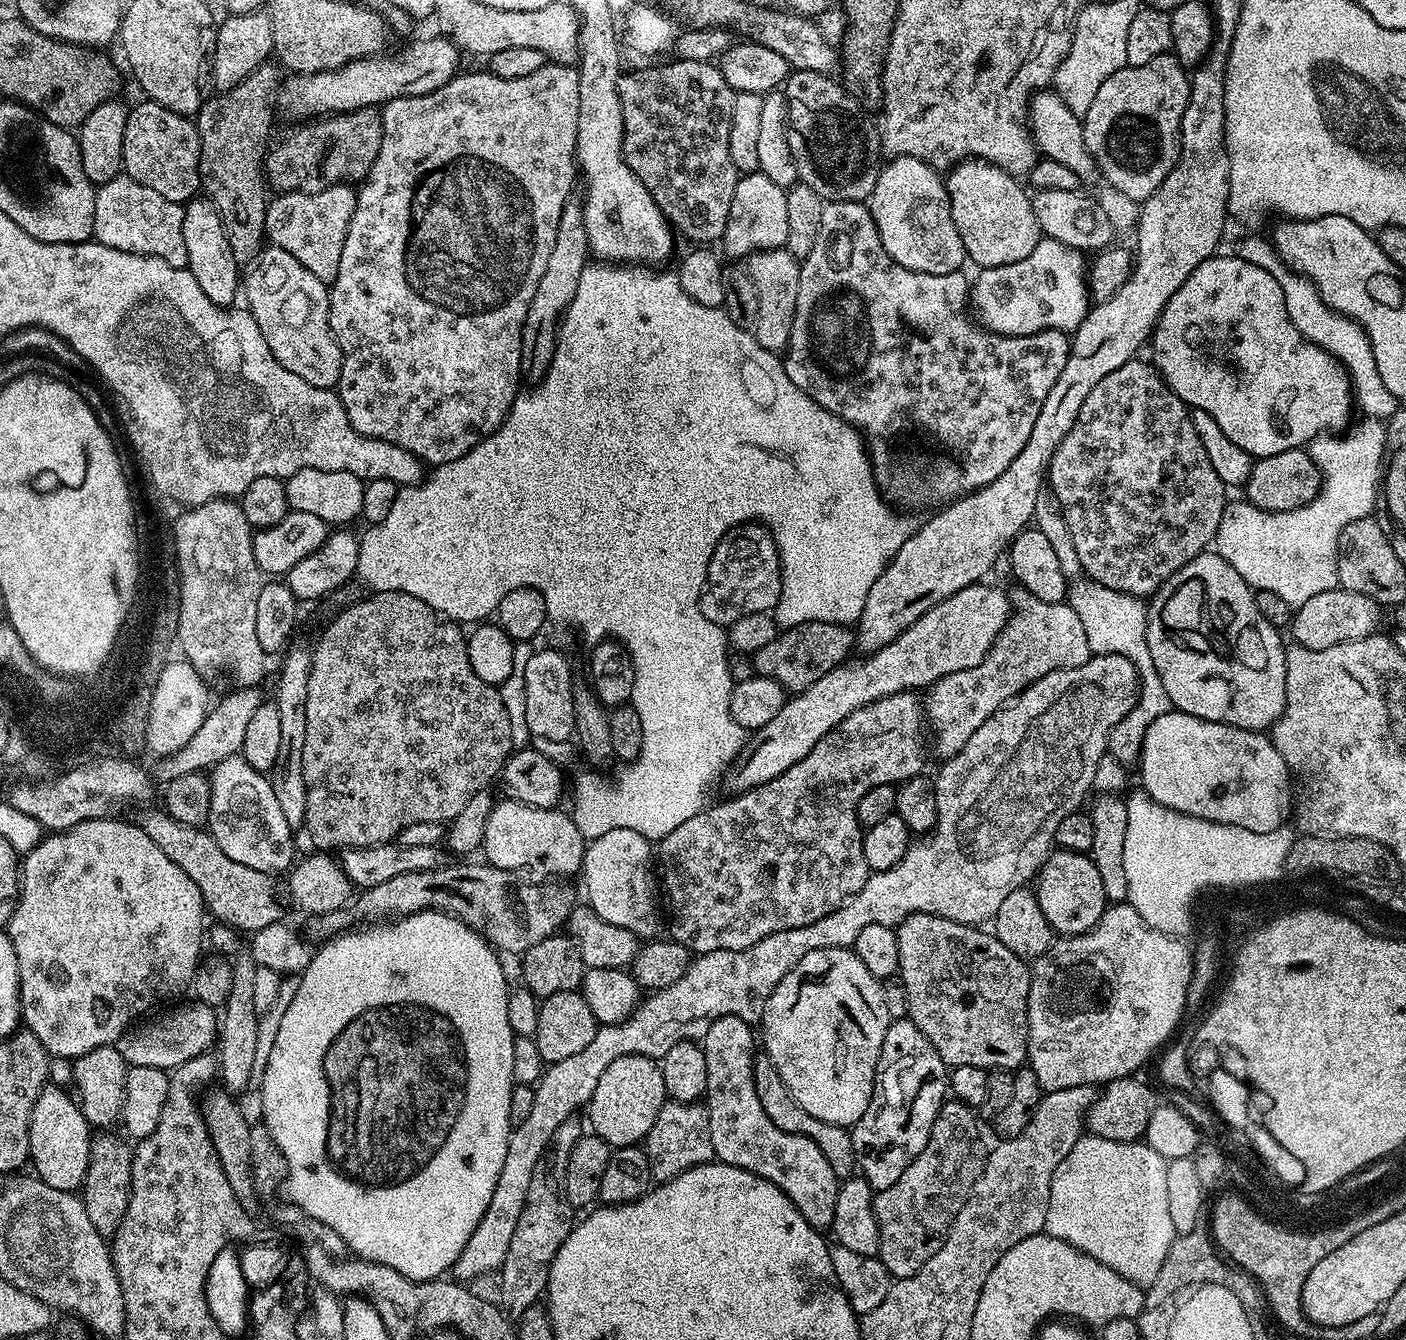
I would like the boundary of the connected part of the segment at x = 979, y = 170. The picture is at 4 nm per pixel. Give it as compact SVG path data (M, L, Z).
M965 158L952 165L946 176L948 201L962 238L967 259L980 268L1006 266L1022 262L1042 238L1034 218L1032 196L1024 193L1025 185L1015 176L983 158Z

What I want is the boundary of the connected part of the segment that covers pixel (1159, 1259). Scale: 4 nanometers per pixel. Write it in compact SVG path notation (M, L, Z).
M1091 1134L1081 1136L1080 1141L1074 1146L1074 1150L1070 1150L1070 1154L1066 1154L1066 1158L1062 1158L1058 1170L1054 1170L1054 1178L1050 1186L1050 1206L1046 1210L1044 1232L1074 1246L1079 1252L1084 1252L1090 1258L1101 1260L1106 1266L1110 1266L1110 1270L1122 1274L1122 1278L1141 1286L1149 1286L1158 1278L1159 1271L1163 1269L1166 1262L1166 1254L1170 1254L1170 1246L1178 1235L1174 1230L1174 1222L1170 1222L1170 1209L1166 1202L1166 1161L1143 1142L1127 1144Z

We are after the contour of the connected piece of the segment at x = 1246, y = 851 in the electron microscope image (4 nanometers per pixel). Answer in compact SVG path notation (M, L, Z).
M1137 790L1132 797L1127 797L1126 803L1126 842L1122 846L1122 867L1126 870L1127 903L1131 904L1134 910L1138 910L1140 917L1151 928L1164 932L1167 936L1187 937L1187 932L1192 928L1194 912L1188 896L1192 896L1196 888L1204 888L1204 884L1242 886L1244 880L1264 880L1264 876L1272 876L1272 872L1276 872L1281 862L1286 862L1294 839L1293 829L1288 826L1269 832L1255 832L1242 826L1230 826L1187 816L1154 803L1143 790Z

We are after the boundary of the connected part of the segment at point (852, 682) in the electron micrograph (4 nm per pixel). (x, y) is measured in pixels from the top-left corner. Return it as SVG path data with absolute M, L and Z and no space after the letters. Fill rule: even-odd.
M988 583L971 584L958 590L958 594L950 594L950 598L926 610L926 614L922 614L922 618L918 618L918 622L911 624L905 632L898 634L894 642L882 646L877 652L861 655L859 657L861 660L854 661L852 665L849 663L847 666L830 670L830 674L822 674L822 678L818 678L814 686L785 699L782 710L778 710L778 714L770 718L766 726L755 729L753 736L756 737L753 740L751 737L750 747L747 749L748 757L746 757L746 752L743 759L739 761L740 769L736 773L735 771L731 773L732 784L736 787L735 791L742 793L750 788L762 786L778 778L778 774L790 770L794 762L802 762L802 758L806 758L806 754L810 754L810 750L818 746L820 739L830 730L834 730L834 726L841 724L850 714L854 714L854 710L899 692L925 689L935 680L941 680L946 674L966 670L970 666L978 666L978 662L982 662L982 658L986 658L986 654L994 646L998 634L1006 626L1013 609L1009 593L1007 591L1004 593L1002 589Z

